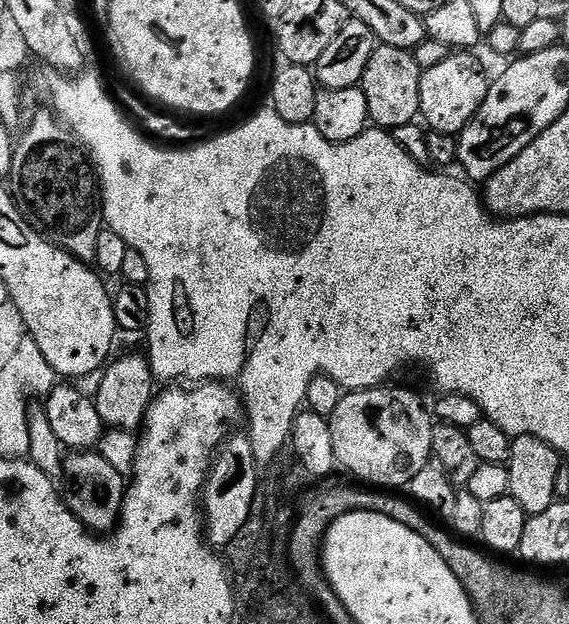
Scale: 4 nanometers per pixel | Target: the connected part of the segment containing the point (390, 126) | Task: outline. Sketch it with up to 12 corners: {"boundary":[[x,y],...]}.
{"boundary":[[376,45],[361,83],[371,122],[393,132],[420,117],[412,51]]}

